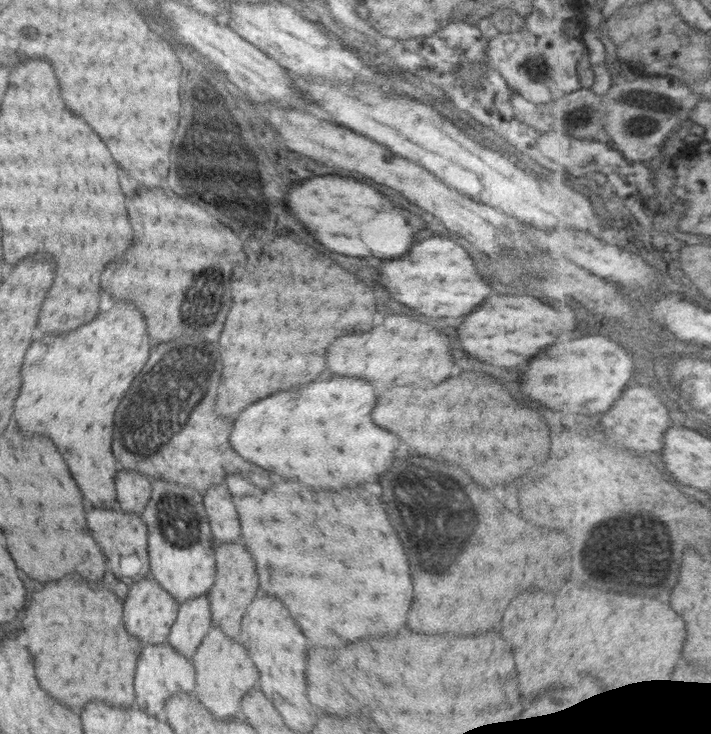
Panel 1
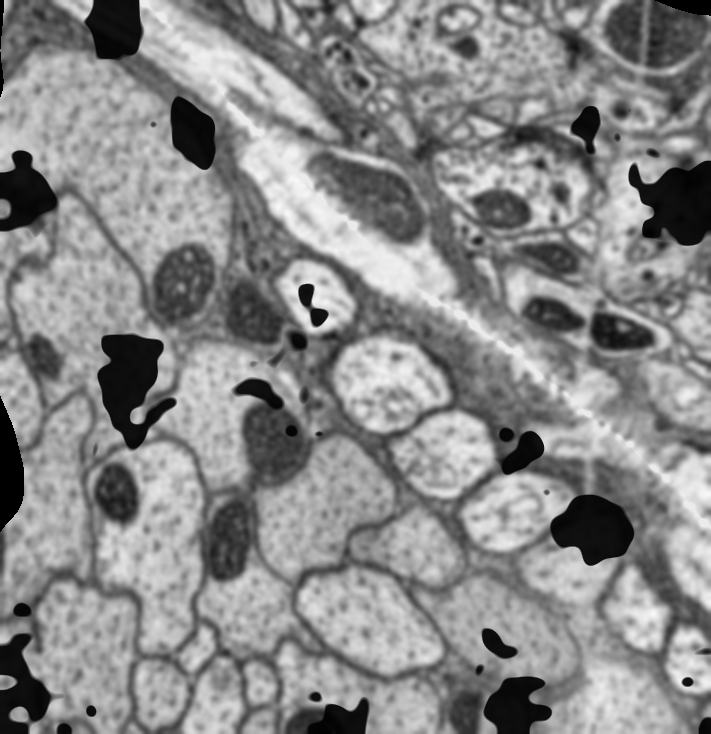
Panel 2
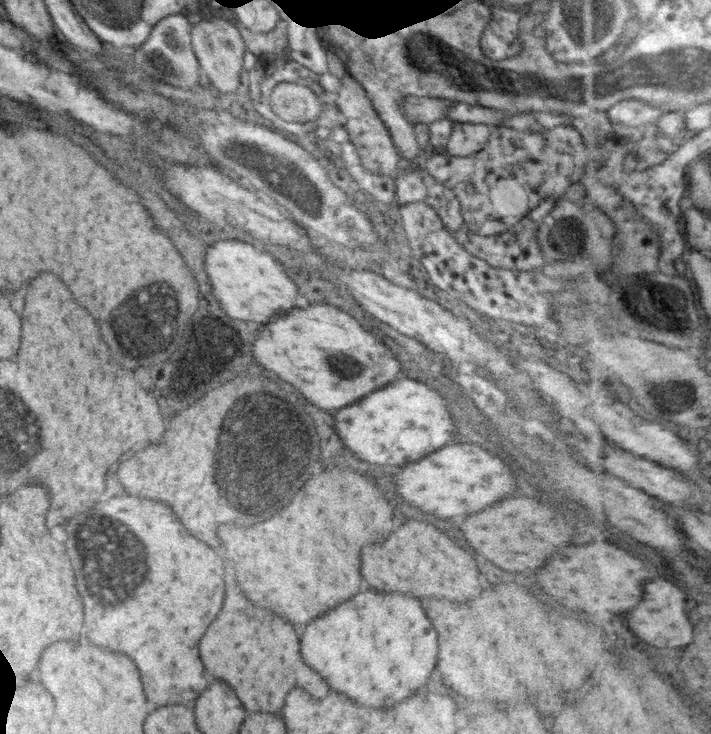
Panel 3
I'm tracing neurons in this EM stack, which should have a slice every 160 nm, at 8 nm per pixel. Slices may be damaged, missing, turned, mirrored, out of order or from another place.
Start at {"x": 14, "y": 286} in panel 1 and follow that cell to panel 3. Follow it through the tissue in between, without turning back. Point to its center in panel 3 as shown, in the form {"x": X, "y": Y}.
{"x": 32, "y": 601}

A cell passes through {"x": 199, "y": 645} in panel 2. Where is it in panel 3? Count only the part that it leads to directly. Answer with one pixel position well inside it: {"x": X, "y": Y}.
{"x": 217, "y": 714}

